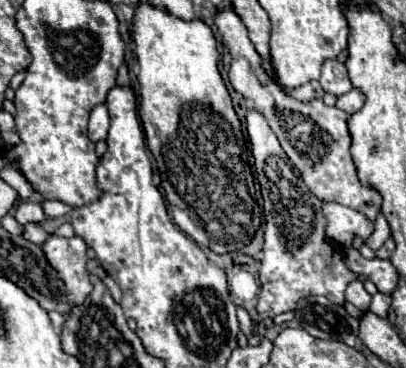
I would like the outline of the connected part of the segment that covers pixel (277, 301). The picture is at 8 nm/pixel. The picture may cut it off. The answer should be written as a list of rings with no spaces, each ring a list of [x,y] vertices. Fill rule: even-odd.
[[[246,111],[246,133],[250,139],[256,177],[264,199],[264,247],[260,261],[260,295],[256,311],[260,319],[276,317],[286,311],[294,311],[296,303],[304,295],[324,295],[332,303],[344,303],[344,291],[358,275],[348,271],[342,261],[342,253],[334,251],[324,235],[324,215],[320,215],[320,199],[304,187],[296,167],[282,151],[274,131],[260,111]]]

